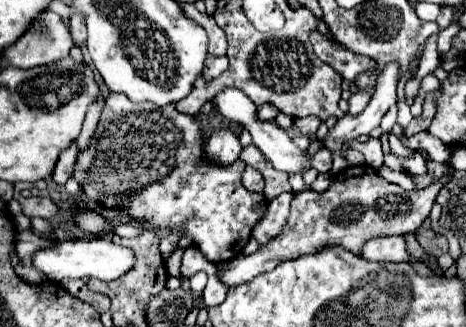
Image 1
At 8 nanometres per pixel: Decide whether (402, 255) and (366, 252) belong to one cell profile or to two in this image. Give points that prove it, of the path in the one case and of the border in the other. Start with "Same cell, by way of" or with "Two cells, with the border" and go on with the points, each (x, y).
Same cell, by way of (384, 254)

